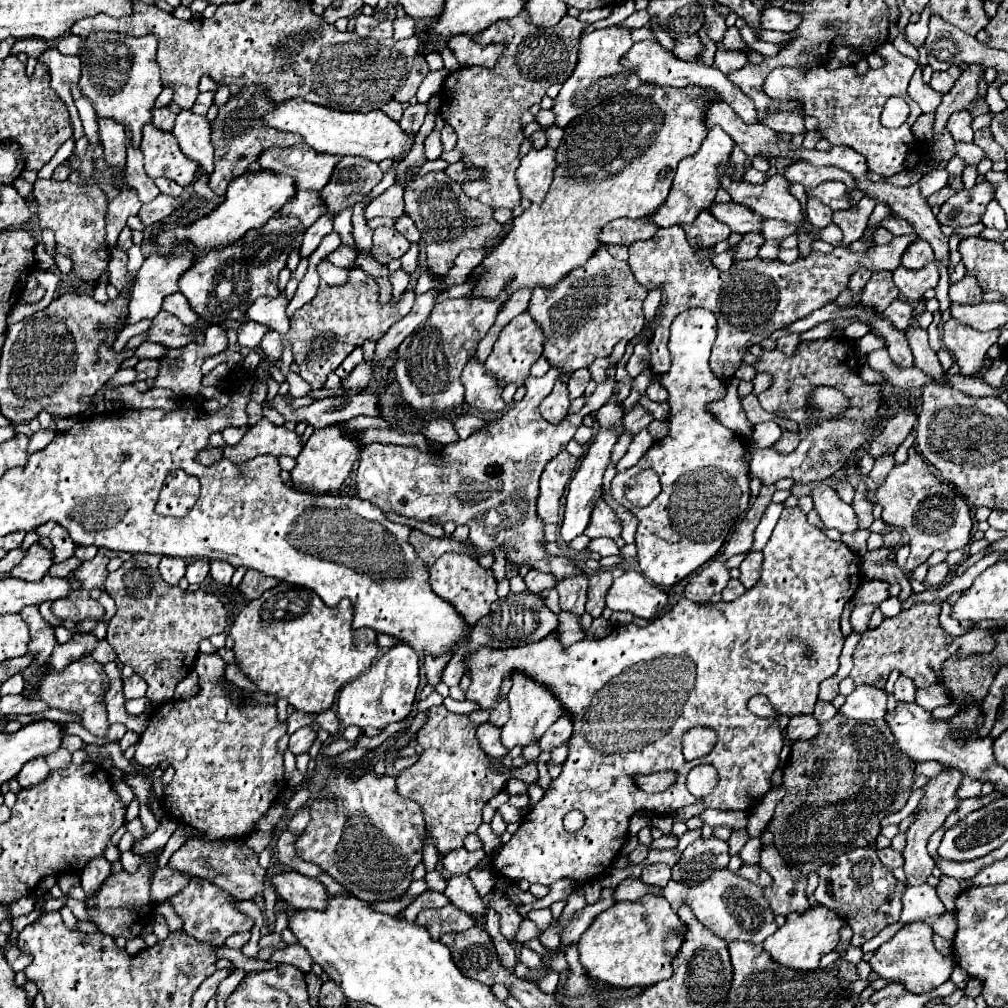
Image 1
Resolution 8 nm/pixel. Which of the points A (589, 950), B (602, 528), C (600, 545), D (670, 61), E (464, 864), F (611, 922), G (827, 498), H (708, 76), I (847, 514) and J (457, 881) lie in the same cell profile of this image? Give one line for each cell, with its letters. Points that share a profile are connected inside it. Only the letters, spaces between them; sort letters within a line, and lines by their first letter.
A F
B
C
D H
E
G I
J

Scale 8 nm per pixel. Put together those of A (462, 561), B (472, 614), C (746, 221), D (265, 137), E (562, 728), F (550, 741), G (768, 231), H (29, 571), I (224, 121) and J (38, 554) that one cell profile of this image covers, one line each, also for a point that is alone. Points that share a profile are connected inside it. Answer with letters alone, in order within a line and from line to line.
A B
C
D I
E F
G
H J

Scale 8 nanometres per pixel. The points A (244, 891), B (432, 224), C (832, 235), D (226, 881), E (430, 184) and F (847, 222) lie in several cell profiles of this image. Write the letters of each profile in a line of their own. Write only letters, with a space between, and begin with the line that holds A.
A D
B E
C
F

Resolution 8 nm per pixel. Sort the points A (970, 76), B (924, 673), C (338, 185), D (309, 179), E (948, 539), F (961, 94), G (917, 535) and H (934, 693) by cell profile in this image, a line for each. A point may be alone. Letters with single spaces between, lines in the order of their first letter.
A F
B
C
D
E G
H

